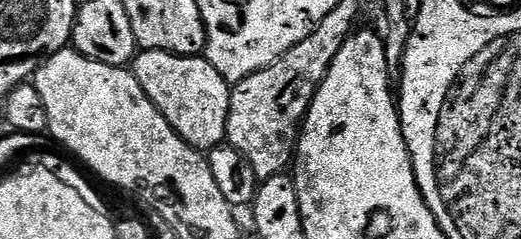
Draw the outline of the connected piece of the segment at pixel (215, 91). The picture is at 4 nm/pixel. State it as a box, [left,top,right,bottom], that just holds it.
[132,49,232,151]

